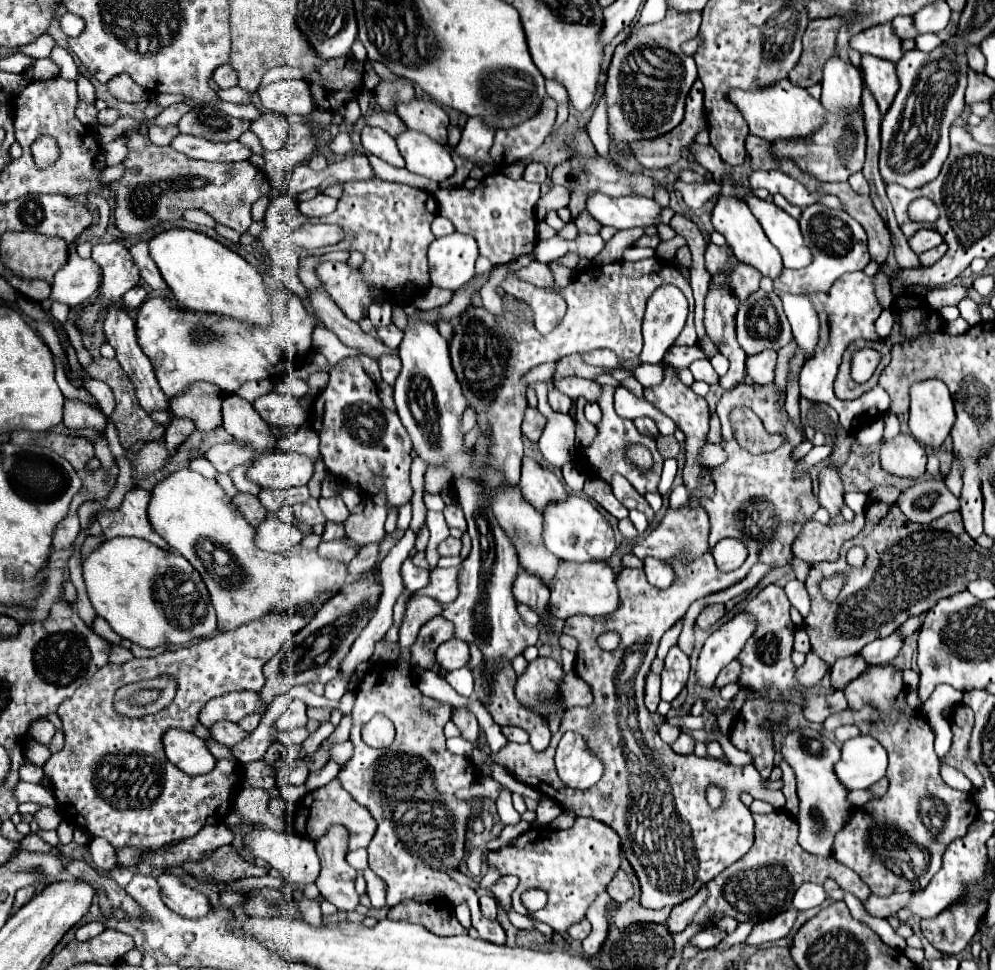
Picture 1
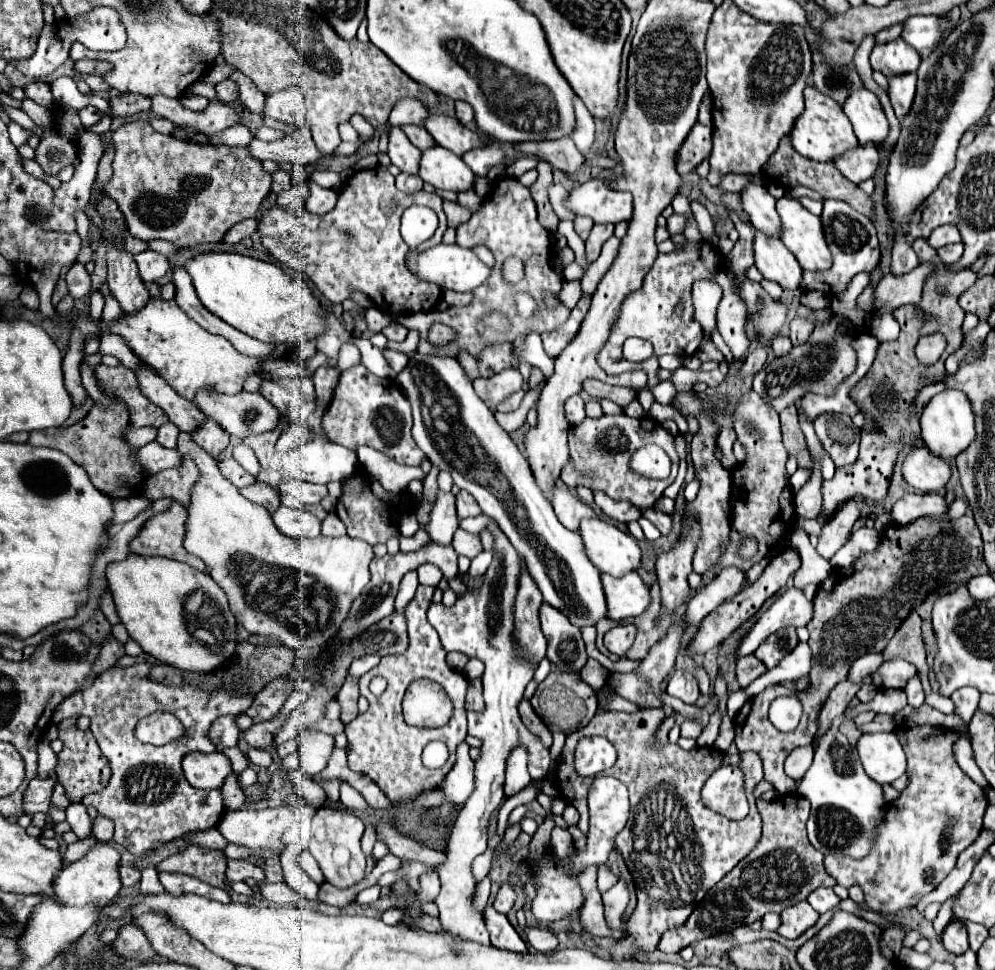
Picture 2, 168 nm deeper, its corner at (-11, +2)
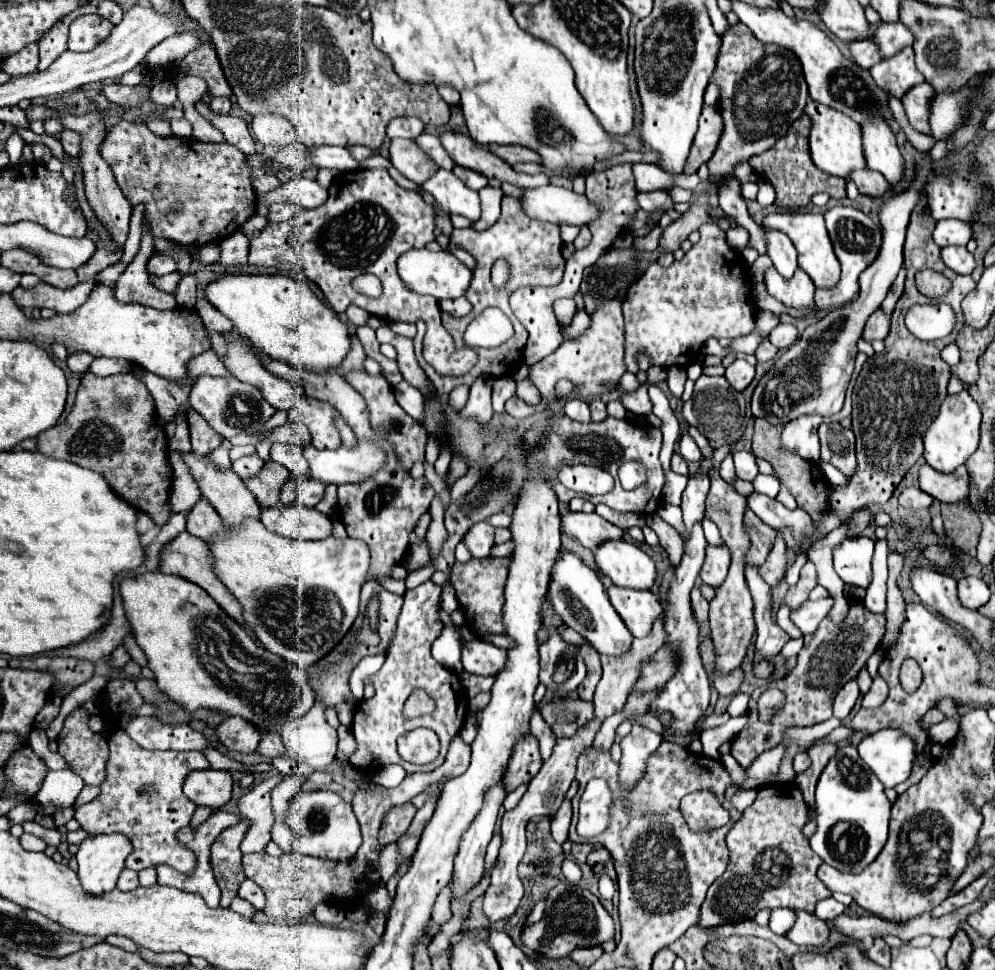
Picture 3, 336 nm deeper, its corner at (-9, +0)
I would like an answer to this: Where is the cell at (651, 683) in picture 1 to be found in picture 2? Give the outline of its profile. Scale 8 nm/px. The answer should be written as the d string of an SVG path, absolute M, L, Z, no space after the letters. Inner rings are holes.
M677 615L677 619L675 619L673 627L669 629L669 633L667 633L657 645L653 645L651 651L649 651L649 655L641 661L639 671L633 671L633 675L631 675L631 673L617 673L617 693L619 693L621 697L625 697L627 701L631 701L631 693L633 693L633 701L635 701L639 707L641 707L641 705L645 705L645 707L649 707L649 709L653 709L653 707L661 709L661 707L663 707L663 699L661 699L663 683L667 681L669 673L671 673L673 667L675 667L677 647L679 647L681 635L683 635L683 631L679 629L679 627L681 627L681 621L683 621L683 615Z

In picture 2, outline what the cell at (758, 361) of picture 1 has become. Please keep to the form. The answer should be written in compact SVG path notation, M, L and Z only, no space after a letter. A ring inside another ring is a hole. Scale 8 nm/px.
M777 335L771 343L771 349L773 349L775 357L785 357L789 353L789 349L793 349L793 345L791 345L791 339L787 335Z

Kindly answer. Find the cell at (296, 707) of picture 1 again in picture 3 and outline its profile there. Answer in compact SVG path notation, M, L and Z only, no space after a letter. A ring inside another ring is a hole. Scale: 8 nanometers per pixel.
M339 727L339 761L349 763L349 757L355 753L355 737L347 727Z

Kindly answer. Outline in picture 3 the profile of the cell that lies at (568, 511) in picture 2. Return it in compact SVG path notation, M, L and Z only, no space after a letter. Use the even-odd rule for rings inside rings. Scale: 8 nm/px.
M567 513L565 517L561 517L561 529L579 539L579 543L587 549L595 549L599 547L601 541L605 539L623 539L625 531L607 523L603 517L595 515L595 513Z

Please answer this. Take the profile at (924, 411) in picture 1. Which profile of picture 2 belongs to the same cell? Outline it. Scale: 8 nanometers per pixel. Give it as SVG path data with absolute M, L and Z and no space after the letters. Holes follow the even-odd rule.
M945 389L943 393L935 395L923 415L921 415L921 439L931 449L933 455L949 459L961 453L969 447L969 443L975 439L975 425L973 425L973 409L965 397L965 393L957 389Z

